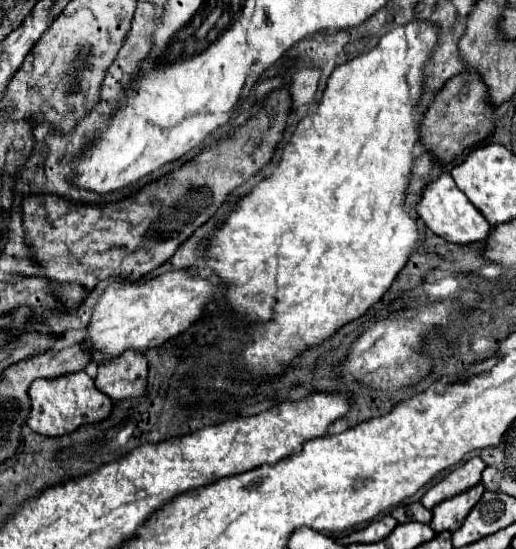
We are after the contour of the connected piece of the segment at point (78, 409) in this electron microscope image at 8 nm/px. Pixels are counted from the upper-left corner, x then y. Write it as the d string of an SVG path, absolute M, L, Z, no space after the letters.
M72 373L56 379L38 379L30 385L30 399L32 409L28 417L28 427L34 433L46 435L46 437L62 437L72 431L76 431L80 425L86 423L98 423L106 419L112 411L112 399L104 393L100 393L94 387L94 381L84 373Z

